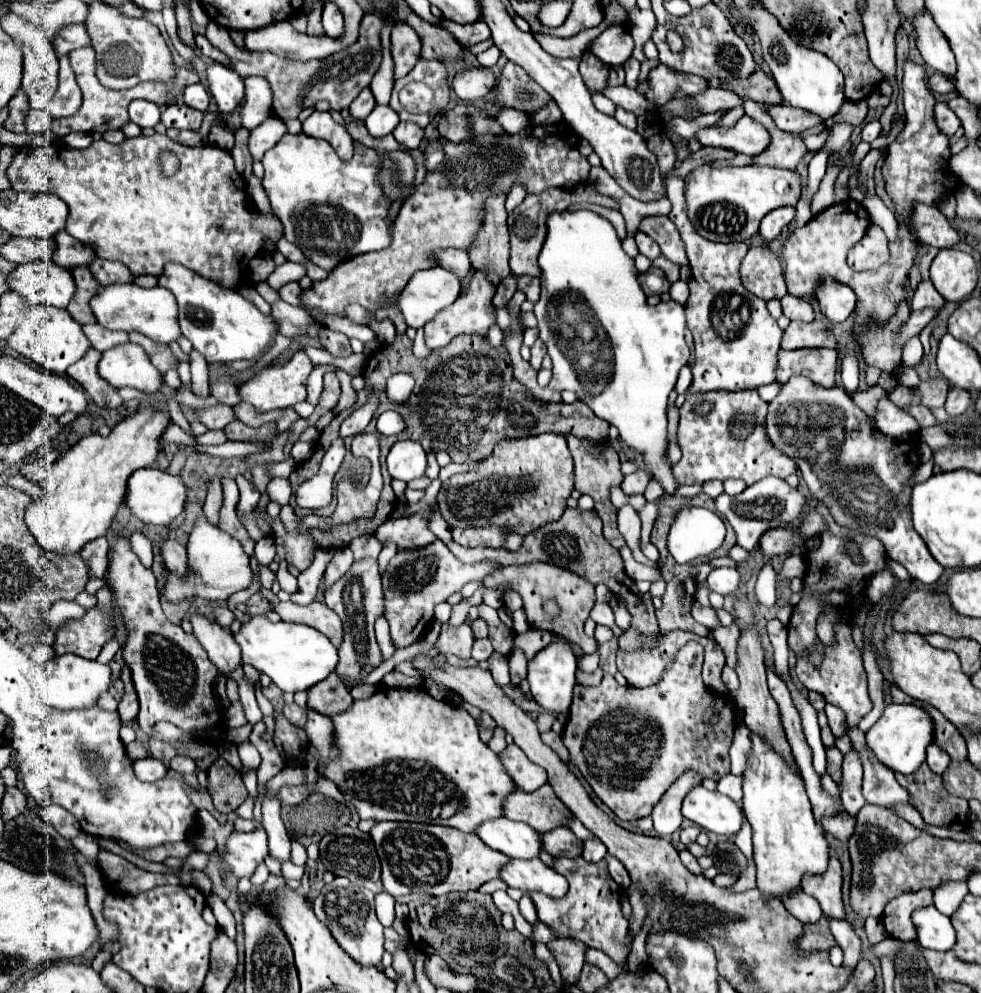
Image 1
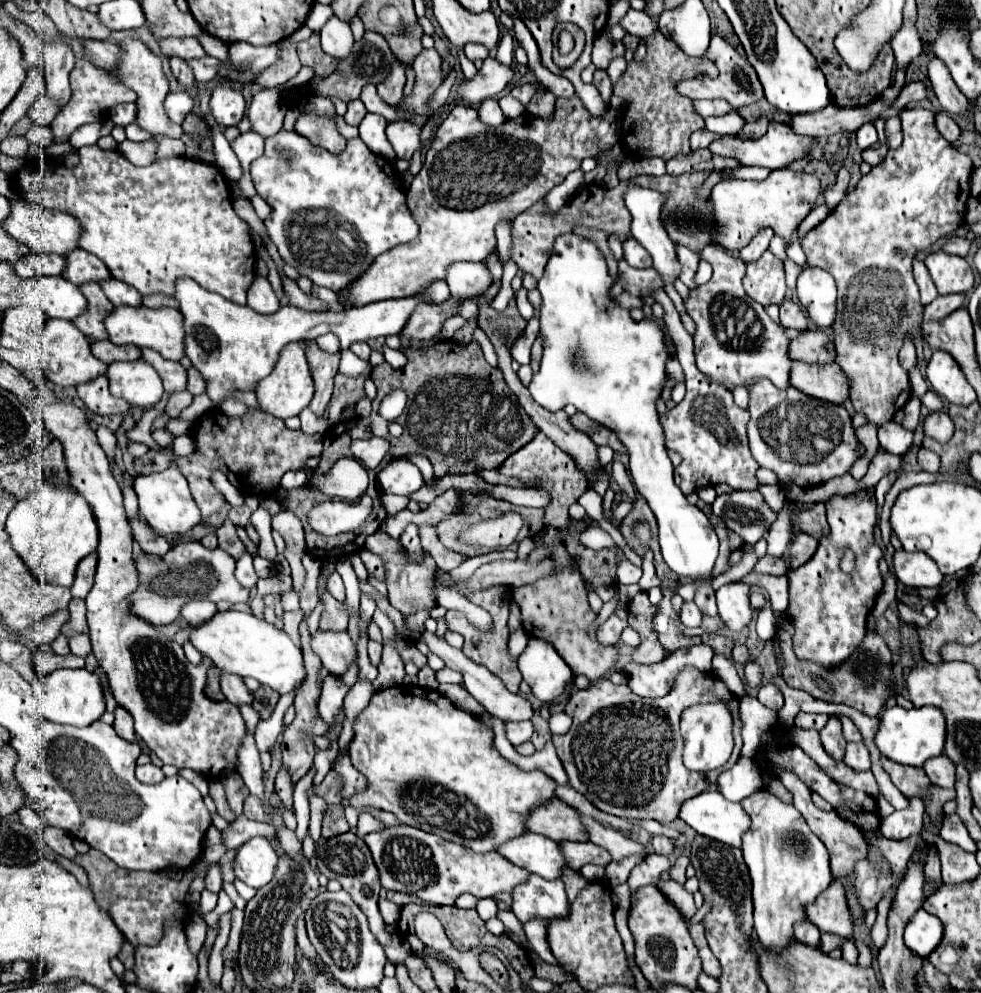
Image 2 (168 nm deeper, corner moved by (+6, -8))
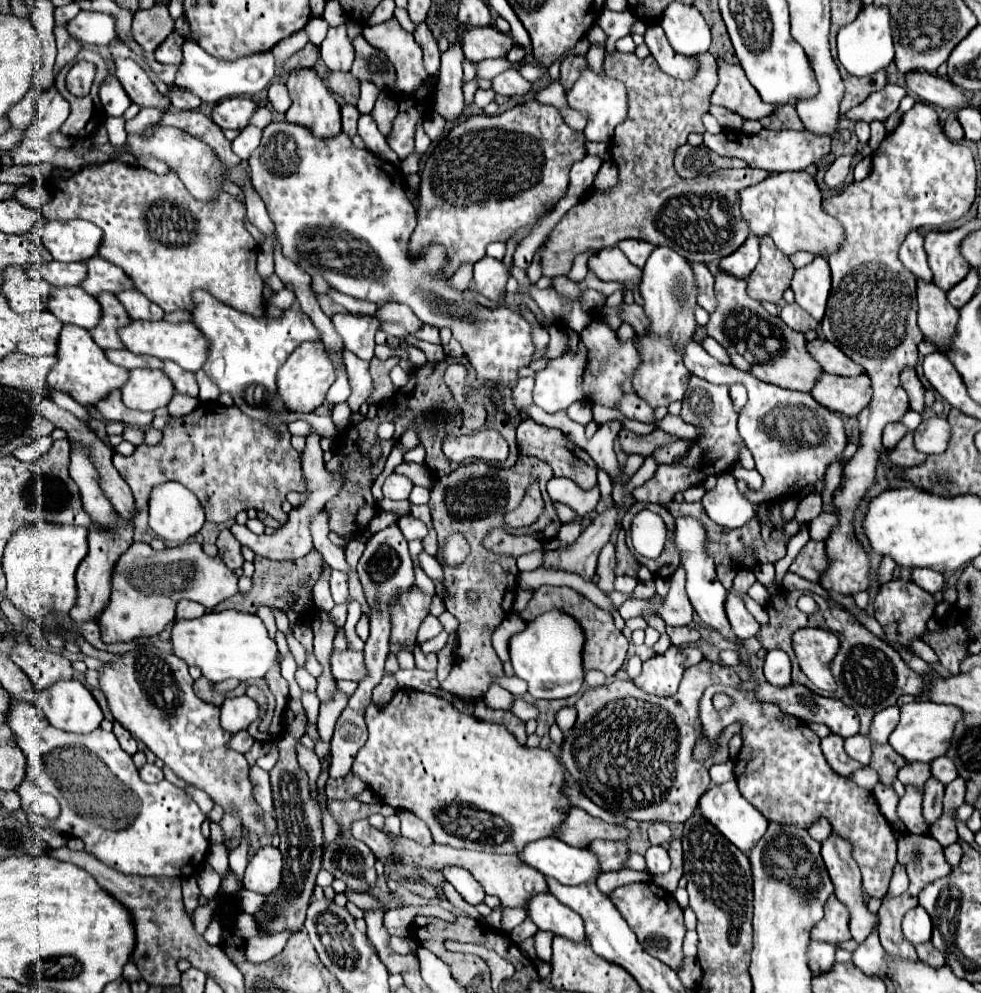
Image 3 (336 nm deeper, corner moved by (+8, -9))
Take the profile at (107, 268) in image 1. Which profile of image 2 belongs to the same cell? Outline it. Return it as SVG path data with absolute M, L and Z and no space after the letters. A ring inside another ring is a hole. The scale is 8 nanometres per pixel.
M111 278L109 282L101 282L101 288L103 288L105 296L109 296L109 300L115 306L121 306L121 304L125 304L125 306L141 306L143 296L133 286L125 284L125 282L117 280L117 278Z

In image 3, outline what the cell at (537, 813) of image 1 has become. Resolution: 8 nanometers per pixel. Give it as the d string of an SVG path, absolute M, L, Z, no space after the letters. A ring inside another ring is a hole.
M571 807L565 821L555 829L555 837L573 847L587 847L595 839L619 841L627 837L627 829L623 825L609 825L601 819L591 817L587 811L579 807Z

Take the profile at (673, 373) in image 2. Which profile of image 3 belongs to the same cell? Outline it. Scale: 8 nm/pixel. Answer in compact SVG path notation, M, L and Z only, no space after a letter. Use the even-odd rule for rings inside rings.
M655 247L653 255L647 259L643 267L643 279L641 279L641 297L643 297L643 309L647 317L651 319L651 333L647 337L641 337L639 341L639 353L643 357L643 363L635 371L633 377L633 389L641 399L645 399L653 409L661 405L669 405L673 401L683 399L683 393L687 389L691 373L683 365L683 359L675 347L677 341L691 339L697 323L693 319L693 307L697 305L697 285L693 279L693 271L681 255L677 255L673 249L667 247Z

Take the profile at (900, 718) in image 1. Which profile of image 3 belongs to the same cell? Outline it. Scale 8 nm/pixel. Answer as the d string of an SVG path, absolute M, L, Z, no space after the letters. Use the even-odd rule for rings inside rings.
M915 701L907 703L901 707L901 721L889 735L889 745L907 761L921 761L921 763L931 763L933 759L945 755L953 727L961 719L959 707L953 705L939 705L931 701Z

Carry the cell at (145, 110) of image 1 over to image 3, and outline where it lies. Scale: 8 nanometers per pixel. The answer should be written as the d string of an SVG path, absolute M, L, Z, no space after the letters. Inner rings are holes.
M109 75L105 79L105 83L101 85L99 97L101 97L101 103L105 107L105 113L113 115L113 117L121 117L125 113L125 109L131 105L131 99L127 97L121 83L113 75Z

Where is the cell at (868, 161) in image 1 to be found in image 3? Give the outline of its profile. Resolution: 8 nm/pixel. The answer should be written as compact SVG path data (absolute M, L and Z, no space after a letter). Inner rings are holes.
M873 121L871 123L871 139L869 139L869 147L871 147L871 151L875 153L877 149L879 149L879 143L885 139L885 127L883 127L883 123L881 121Z

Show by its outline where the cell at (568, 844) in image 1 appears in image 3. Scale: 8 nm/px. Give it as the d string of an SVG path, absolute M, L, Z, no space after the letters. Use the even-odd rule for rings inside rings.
M595 841L587 849L597 855L601 871L619 871L627 857L627 845L623 841Z

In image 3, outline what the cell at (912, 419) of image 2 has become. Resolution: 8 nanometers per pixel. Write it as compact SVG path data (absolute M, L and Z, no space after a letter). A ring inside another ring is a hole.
M909 431L893 451L889 451L889 459L895 463L895 465L901 465L901 467L915 467L919 463L923 463L927 459L927 455L923 455L921 451L915 449L913 445L913 431Z

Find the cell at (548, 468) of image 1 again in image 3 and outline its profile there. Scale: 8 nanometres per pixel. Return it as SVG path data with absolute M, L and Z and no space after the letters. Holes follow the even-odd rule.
M523 419L521 425L517 427L517 443L519 443L519 455L533 455L533 457L549 463L557 477L567 477L567 479L575 481L581 489L591 489L597 483L595 461L581 447L571 443L559 429L549 429L545 425L535 423L533 419Z

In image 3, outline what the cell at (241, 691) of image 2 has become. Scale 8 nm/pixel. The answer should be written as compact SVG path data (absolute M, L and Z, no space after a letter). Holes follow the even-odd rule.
M247 695L225 697L221 705L221 725L229 733L247 729L249 723L257 717L257 703Z

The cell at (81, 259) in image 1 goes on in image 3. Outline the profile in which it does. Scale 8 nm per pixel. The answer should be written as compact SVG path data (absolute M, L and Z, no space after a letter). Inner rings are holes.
M101 257L87 259L85 265L87 265L87 279L81 283L81 289L85 289L89 295L99 295L101 291L117 293L133 287L131 279L123 273L123 269L111 265Z

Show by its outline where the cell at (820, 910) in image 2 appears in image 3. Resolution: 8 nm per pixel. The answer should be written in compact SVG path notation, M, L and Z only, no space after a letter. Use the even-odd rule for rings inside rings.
M831 895L831 899L827 899L825 917L813 927L811 939L833 943L833 945L851 939L849 911L843 903L839 903L839 899L835 899L835 895Z

